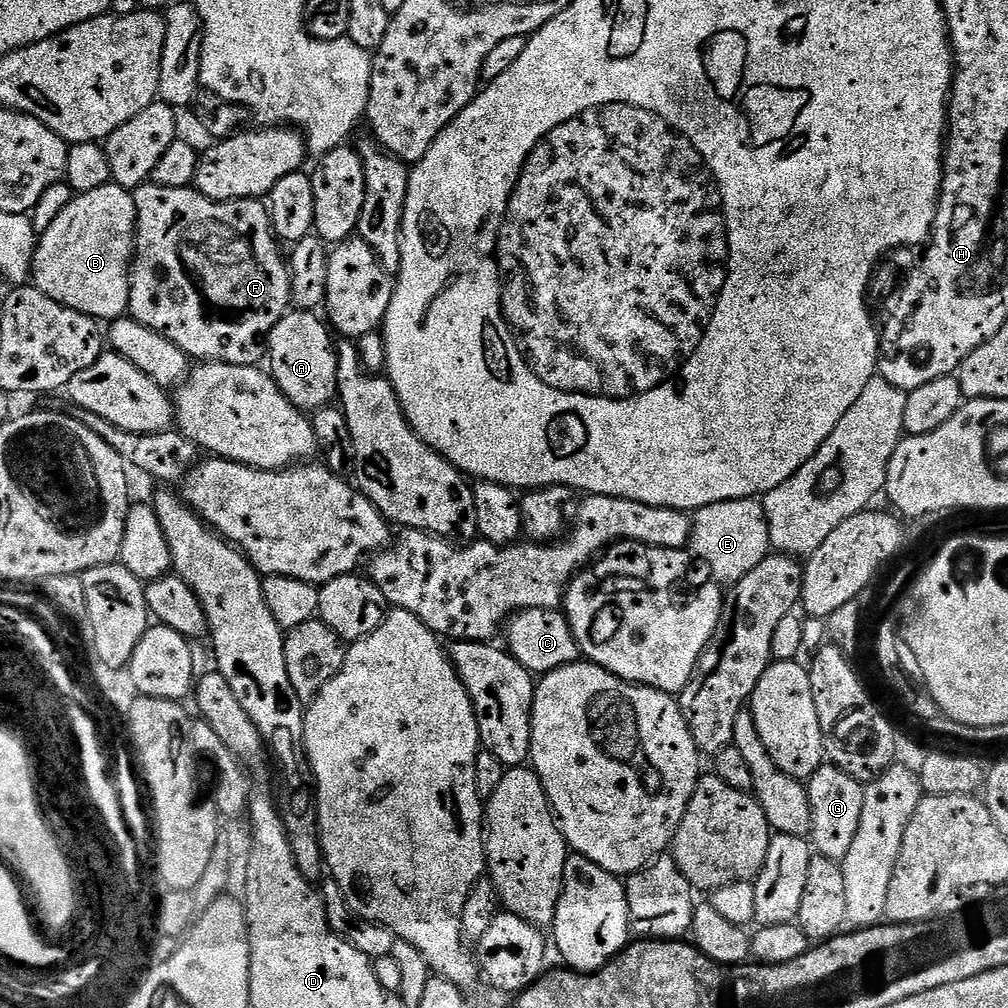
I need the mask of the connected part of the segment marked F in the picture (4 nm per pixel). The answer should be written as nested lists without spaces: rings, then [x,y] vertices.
[[[145,182],[132,192],[137,206],[135,256],[131,264],[131,284],[129,286],[129,304],[127,311],[131,319],[142,322],[142,326],[150,326],[150,330],[158,330],[174,346],[178,346],[189,358],[196,362],[213,364],[233,364],[234,366],[256,366],[269,355],[268,336],[274,326],[289,311],[292,304],[292,277],[289,265],[280,257],[281,245],[272,231],[272,217],[263,199],[259,200],[227,200],[218,202],[206,198],[195,187],[171,188]]]

